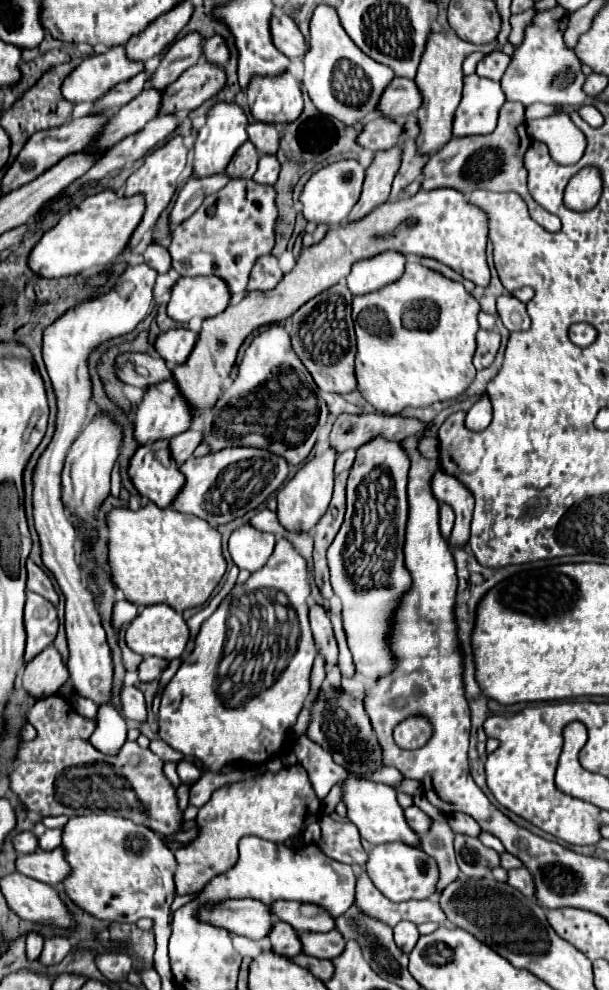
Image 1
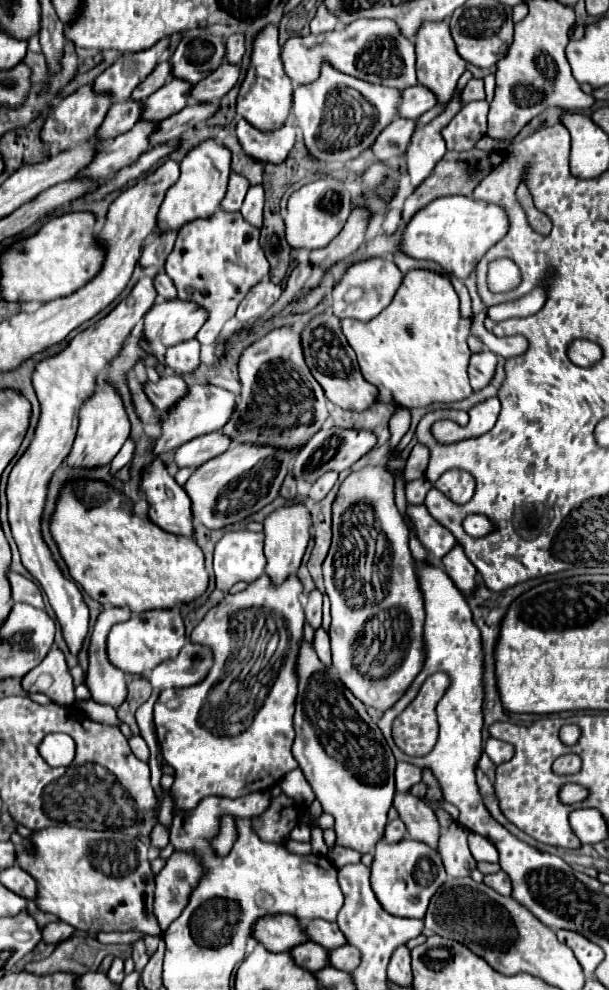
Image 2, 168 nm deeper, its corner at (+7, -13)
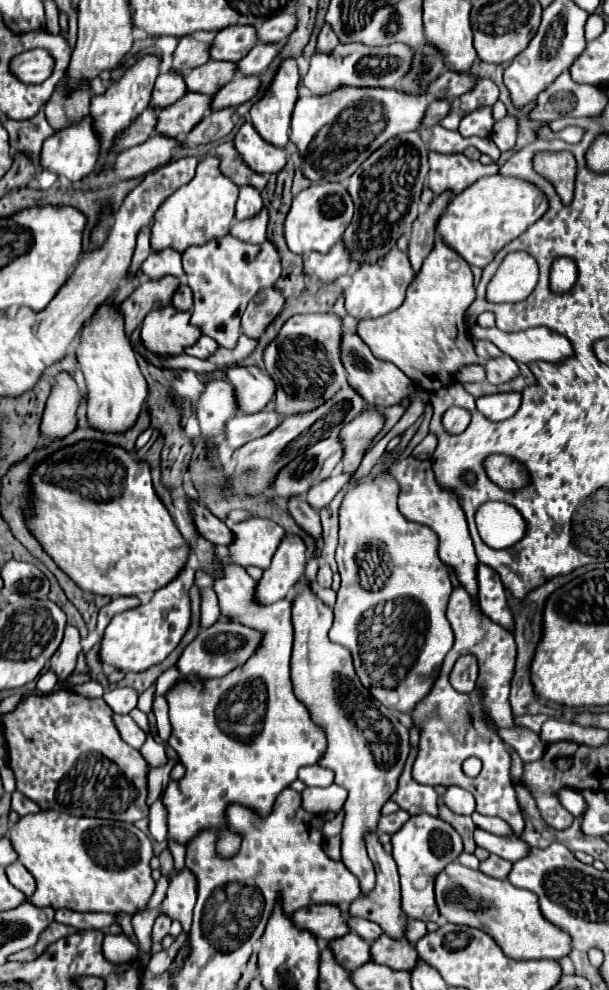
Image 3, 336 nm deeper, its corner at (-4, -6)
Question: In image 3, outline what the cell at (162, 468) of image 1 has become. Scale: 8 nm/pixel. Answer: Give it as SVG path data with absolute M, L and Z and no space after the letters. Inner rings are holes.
M194 505L192 513L196 517L196 527L198 527L198 531L200 531L200 535L204 539L208 539L210 543L214 543L218 547L228 547L234 541L234 533L228 531L228 527L224 525L224 521L220 521L218 517L214 517L208 511L208 507Z

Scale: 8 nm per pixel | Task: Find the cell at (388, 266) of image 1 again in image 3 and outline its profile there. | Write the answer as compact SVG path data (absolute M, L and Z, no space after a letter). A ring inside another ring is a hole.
M392 249L384 261L376 261L376 265L362 265L354 275L352 275L352 285L344 291L346 297L346 311L360 319L376 319L382 317L394 309L398 309L404 303L406 289L410 281L414 279L414 271L410 267L410 261L406 253L400 249Z

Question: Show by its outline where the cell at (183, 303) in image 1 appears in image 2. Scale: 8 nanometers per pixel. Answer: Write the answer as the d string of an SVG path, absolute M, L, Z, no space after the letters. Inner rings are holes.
M163 300L145 314L145 338L173 346L195 338L207 322L207 310L191 300Z

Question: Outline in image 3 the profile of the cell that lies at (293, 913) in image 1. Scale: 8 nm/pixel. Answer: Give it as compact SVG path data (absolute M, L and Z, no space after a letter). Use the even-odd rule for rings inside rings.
M350 917L348 919L348 925L352 925L352 931L358 933L360 937L364 937L366 941L376 941L384 933L378 923L368 921L368 919L362 919L362 917Z

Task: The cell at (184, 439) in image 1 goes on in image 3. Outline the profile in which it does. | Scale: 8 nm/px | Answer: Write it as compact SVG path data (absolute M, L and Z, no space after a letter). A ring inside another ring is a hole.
M262 411L254 415L238 413L232 421L226 425L226 445L230 449L238 449L244 443L264 437L270 431L280 425L280 413L278 411Z

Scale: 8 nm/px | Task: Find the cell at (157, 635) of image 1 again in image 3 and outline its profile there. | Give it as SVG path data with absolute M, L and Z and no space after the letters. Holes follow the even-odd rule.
M186 565L176 575L176 579L172 579L166 587L154 593L150 603L118 613L102 635L98 649L100 663L120 671L146 671L148 667L162 663L166 655L174 651L174 647L180 643L190 625L188 589L192 587L192 583L194 583L194 569Z

